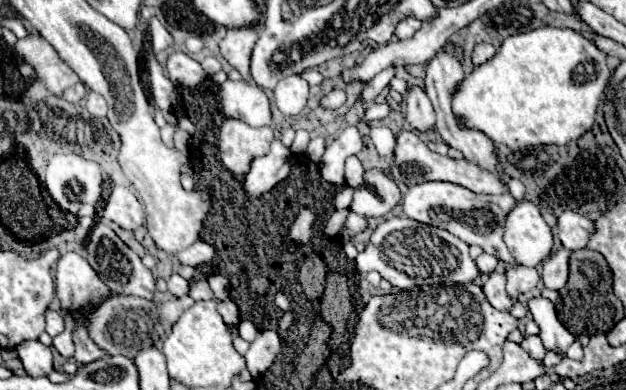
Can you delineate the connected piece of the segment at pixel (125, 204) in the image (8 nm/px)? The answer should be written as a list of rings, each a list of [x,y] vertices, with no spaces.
[[[126,186],[112,188],[112,194],[104,208],[104,218],[116,222],[124,230],[132,230],[132,232],[136,230],[134,238],[136,237],[139,242],[143,240],[146,229],[140,226],[144,224],[144,206],[132,194],[130,188]]]

